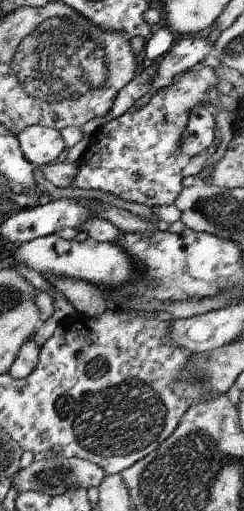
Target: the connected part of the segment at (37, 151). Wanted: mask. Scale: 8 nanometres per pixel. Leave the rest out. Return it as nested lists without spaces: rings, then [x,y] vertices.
[[[29,125],[16,134],[20,151],[33,166],[53,163],[67,147],[58,130],[41,125]]]

